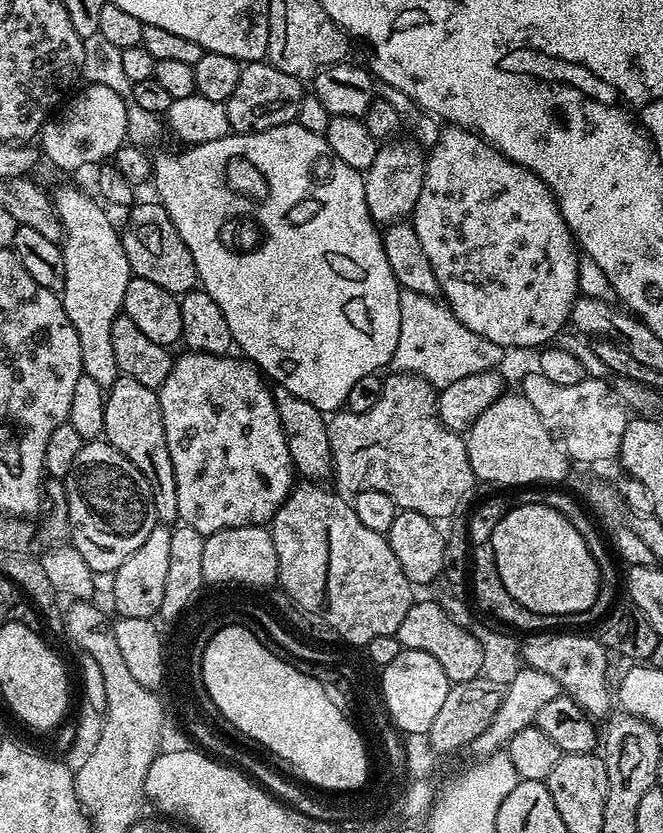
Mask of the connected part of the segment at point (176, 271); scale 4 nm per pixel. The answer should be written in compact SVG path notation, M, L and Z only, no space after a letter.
M153 202L153 204L140 203L133 203L132 207L127 209L128 221L125 222L124 228L122 224L122 231L120 232L120 241L126 250L126 262L130 262L130 270L133 276L146 278L146 282L155 282L157 286L162 286L162 290L166 290L178 298L183 296L185 292L193 291L198 284L194 258L190 254L186 242L182 242L182 234L178 234L170 214L159 202Z

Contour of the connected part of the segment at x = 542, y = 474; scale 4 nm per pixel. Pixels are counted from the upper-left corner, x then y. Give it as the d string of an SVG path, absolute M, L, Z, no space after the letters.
M523 394L498 397L494 406L482 413L466 433L470 466L477 481L512 484L508 486L540 486L562 479L568 472L569 461L561 445L552 441L551 434L549 425Z

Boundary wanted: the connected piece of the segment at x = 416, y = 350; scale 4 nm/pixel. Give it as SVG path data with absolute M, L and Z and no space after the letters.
M401 289L398 346L391 362L395 371L414 373L430 381L433 387L442 389L469 374L495 371L504 356L504 348L482 334L475 334L445 303L435 297Z

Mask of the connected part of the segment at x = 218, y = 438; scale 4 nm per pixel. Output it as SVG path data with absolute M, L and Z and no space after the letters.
M184 350L181 353L181 356L177 355L173 359L170 374L164 385L158 390L160 409L162 410L162 426L166 430L166 446L170 450L170 462L174 462L174 478L176 479L176 493L178 494L178 517L183 523L194 526L194 530L198 530L203 536L238 526L267 525L294 487L292 459L290 458L290 450L286 446L286 434L282 430L282 422L278 418L278 410L272 397L273 389L260 369L239 355L215 356L214 354L191 350Z

